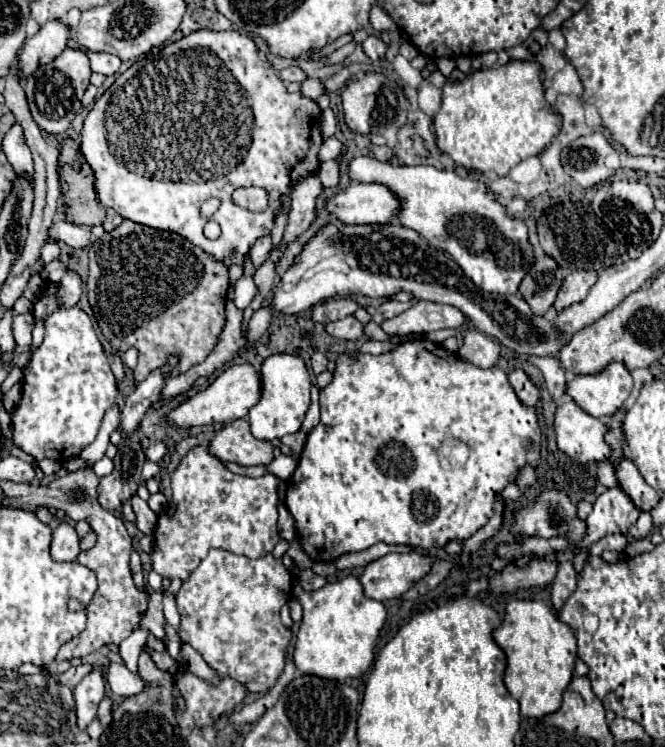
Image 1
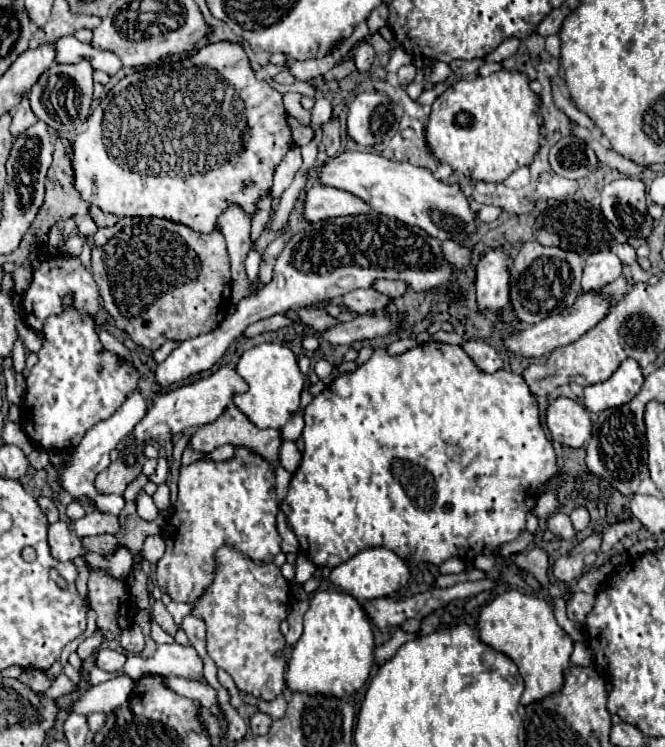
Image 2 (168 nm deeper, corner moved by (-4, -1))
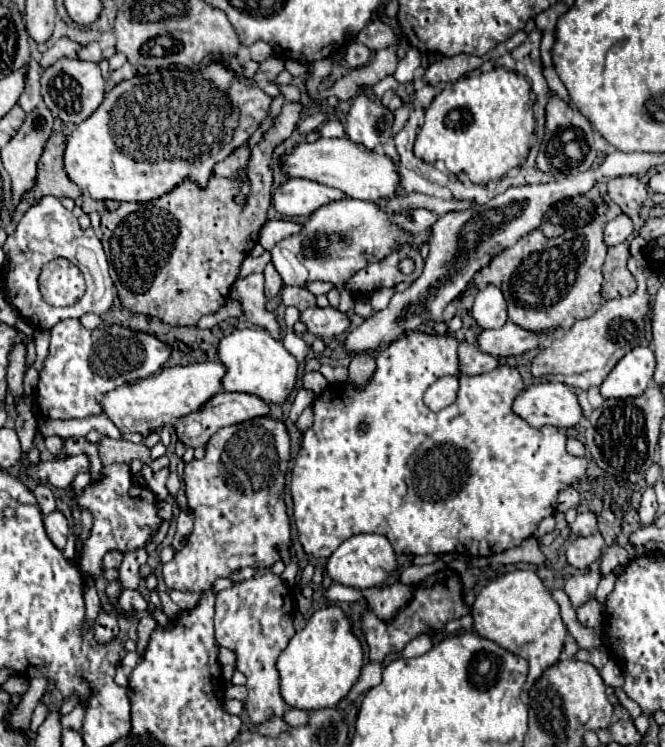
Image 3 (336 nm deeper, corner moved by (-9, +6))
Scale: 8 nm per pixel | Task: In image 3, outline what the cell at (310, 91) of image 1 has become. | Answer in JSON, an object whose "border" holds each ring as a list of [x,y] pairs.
{"border":[[[287,102],[277,116],[275,126],[267,132],[263,142],[259,142],[251,150],[249,158],[249,180],[251,180],[251,196],[245,206],[237,206],[233,202],[233,194],[237,190],[237,182],[229,178],[213,176],[205,190],[197,190],[193,182],[185,182],[165,194],[165,198],[149,200],[147,204],[127,204],[123,202],[115,212],[103,212],[101,230],[103,230],[103,250],[109,260],[109,276],[119,292],[119,300],[125,310],[133,314],[153,316],[171,326],[195,326],[201,316],[215,314],[229,298],[231,286],[239,276],[241,262],[257,244],[259,232],[267,222],[267,210],[273,200],[273,150],[287,138],[291,138],[297,122],[301,120],[303,104]]]}

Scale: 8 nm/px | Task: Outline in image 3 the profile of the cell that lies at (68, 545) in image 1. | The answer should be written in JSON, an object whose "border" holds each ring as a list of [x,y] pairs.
{"border":[[[55,510],[55,512],[47,514],[47,516],[43,518],[43,522],[45,522],[45,530],[47,530],[47,536],[51,538],[51,542],[53,542],[59,550],[63,550],[65,544],[67,544],[67,538],[71,536],[71,528],[69,528],[67,518],[65,518],[59,510]]]}

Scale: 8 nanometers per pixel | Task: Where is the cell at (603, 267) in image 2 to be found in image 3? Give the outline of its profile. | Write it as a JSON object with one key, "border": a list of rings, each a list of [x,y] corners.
{"border":[[[621,214],[613,220],[609,220],[605,224],[605,246],[613,248],[613,246],[625,242],[631,236],[631,232],[633,232],[633,222],[629,216]]]}

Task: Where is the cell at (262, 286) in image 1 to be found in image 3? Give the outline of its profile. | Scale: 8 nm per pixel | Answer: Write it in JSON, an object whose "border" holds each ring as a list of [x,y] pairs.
{"border":[[[263,252],[259,258],[247,256],[245,262],[241,264],[241,274],[239,274],[239,278],[249,276],[249,274],[253,274],[253,272],[263,272],[263,268],[265,268],[269,262],[271,262],[271,254],[269,254],[269,252]]]}

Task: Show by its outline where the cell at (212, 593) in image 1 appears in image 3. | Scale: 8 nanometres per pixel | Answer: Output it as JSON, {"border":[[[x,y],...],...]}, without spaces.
{"border":[[[257,568],[251,580],[233,584],[231,588],[217,592],[215,598],[215,640],[217,646],[229,648],[237,654],[237,670],[247,678],[245,686],[249,698],[245,706],[251,720],[259,724],[267,718],[283,716],[287,704],[279,690],[281,678],[277,672],[277,658],[295,634],[291,590],[279,574],[273,574],[269,568]]]}

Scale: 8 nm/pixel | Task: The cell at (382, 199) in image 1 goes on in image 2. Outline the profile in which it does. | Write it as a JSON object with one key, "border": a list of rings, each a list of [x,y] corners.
{"border":[[[312,185],[306,189],[304,219],[310,223],[316,223],[328,217],[360,215],[368,211],[370,207],[348,191],[340,191],[326,185]]]}

